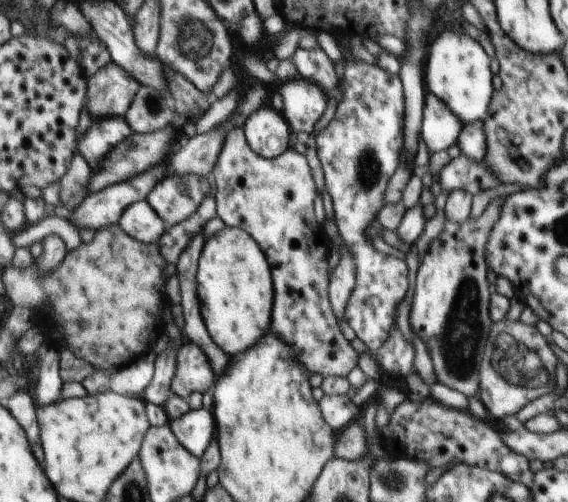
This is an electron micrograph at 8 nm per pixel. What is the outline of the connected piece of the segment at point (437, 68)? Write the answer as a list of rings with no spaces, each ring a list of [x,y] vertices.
[[[464,30],[444,31],[434,40],[430,54],[425,59],[423,78],[426,92],[436,94],[459,117],[463,125],[483,120],[494,93],[494,74],[490,70],[490,59],[479,41],[472,39]]]

